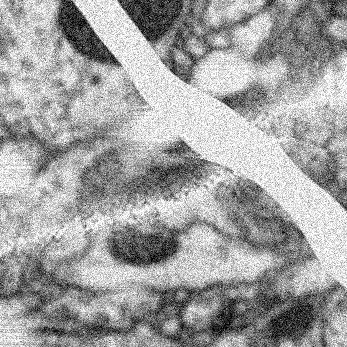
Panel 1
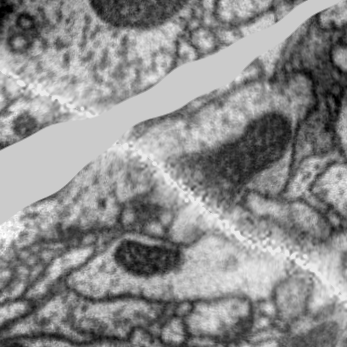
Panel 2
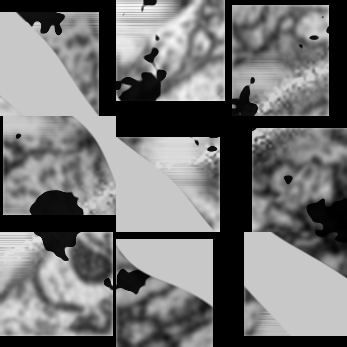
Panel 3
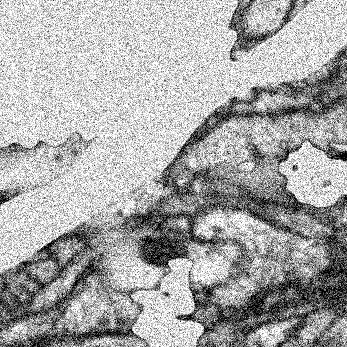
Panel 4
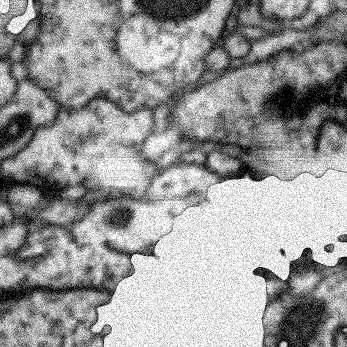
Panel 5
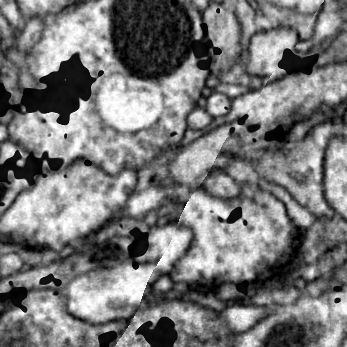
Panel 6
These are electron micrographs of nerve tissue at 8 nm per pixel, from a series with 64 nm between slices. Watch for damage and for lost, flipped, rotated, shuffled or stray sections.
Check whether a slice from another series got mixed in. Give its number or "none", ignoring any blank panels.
none

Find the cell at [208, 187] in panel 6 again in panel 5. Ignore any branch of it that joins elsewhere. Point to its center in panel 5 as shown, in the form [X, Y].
[223, 165]

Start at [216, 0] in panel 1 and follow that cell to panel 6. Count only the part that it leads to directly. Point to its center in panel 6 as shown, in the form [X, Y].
[271, 52]

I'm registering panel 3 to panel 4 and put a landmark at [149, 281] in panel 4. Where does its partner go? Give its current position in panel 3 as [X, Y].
[81, 298]

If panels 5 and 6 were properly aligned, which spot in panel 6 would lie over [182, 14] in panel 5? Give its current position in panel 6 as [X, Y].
[164, 73]

